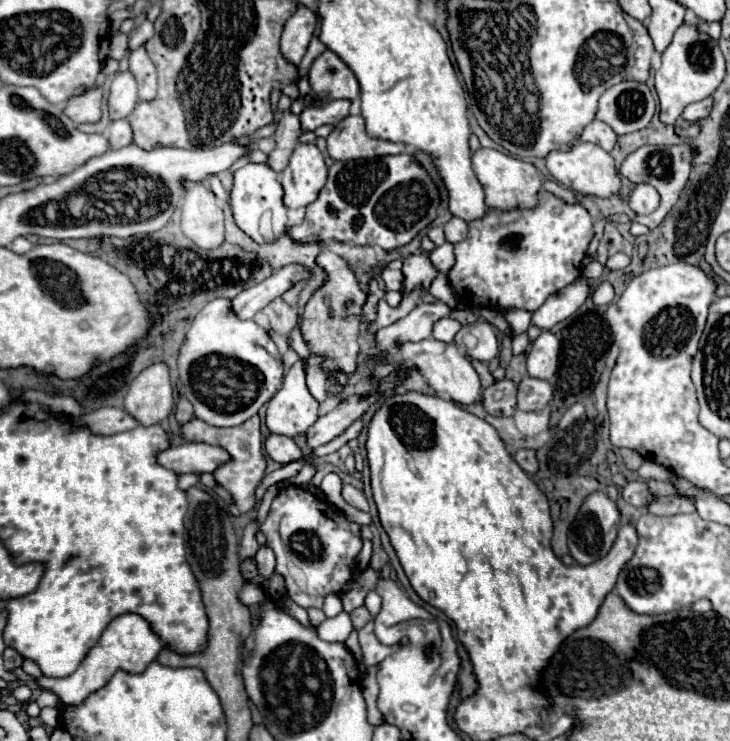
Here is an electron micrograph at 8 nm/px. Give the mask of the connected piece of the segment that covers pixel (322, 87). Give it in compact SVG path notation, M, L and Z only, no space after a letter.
M325 50L309 68L309 84L315 96L331 100L359 98L359 82L349 66L331 50Z

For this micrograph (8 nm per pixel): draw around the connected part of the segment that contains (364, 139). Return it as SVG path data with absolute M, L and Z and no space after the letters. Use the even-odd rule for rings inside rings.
M361 116L343 118L327 136L327 154L333 160L357 160L401 154L407 146L367 136Z

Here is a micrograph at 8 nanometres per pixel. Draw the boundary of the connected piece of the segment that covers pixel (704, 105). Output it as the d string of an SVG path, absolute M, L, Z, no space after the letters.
M703 98L703 100L699 100L699 102L695 102L695 104L689 104L685 110L683 110L683 120L687 120L687 122L695 122L695 120L701 120L701 118L705 118L709 112L711 112L711 108L713 108L713 98Z

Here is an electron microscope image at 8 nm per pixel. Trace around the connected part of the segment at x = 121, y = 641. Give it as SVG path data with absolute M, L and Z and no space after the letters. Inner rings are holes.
M121 614L121 616L111 620L111 624L101 634L99 642L89 650L89 654L85 656L81 666L71 676L67 676L67 678L41 676L41 678L37 678L37 684L43 690L55 692L65 706L75 706L75 704L81 704L91 692L103 688L107 684L107 680L111 680L111 676L117 670L143 672L157 658L161 648L163 648L161 638L153 632L151 624L143 616L139 616L139 614Z

